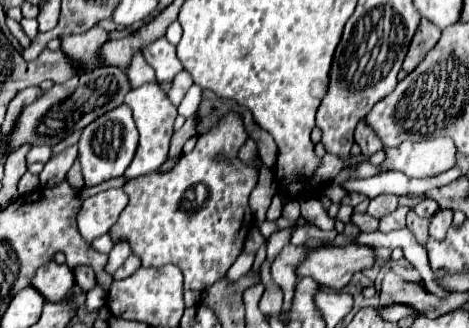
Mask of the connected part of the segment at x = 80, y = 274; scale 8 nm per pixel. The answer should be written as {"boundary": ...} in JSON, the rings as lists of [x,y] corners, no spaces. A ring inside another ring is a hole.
{"boundary":[[[75,267],[75,269],[73,269],[73,277],[75,277],[75,283],[77,283],[83,291],[93,289],[93,285],[95,285],[95,281],[97,281],[91,267]]]}

